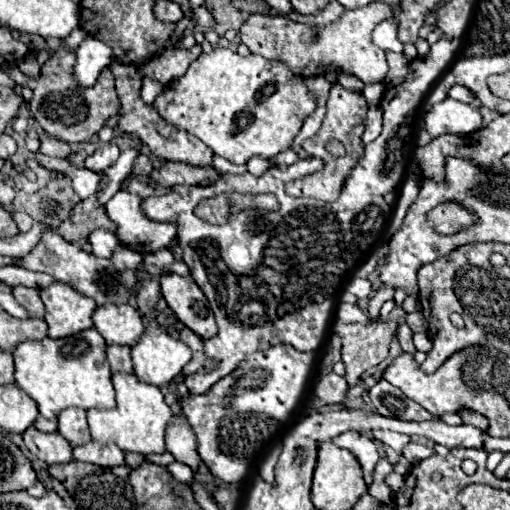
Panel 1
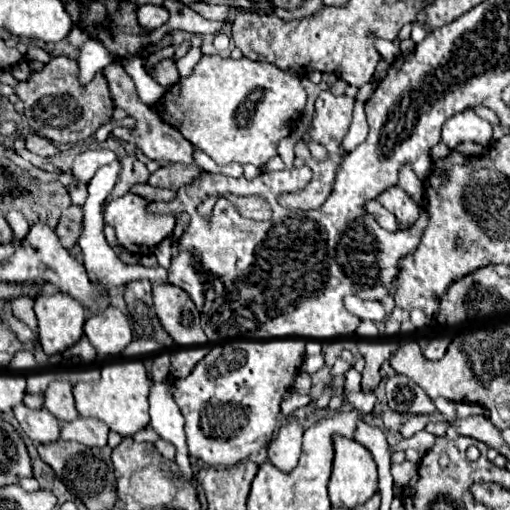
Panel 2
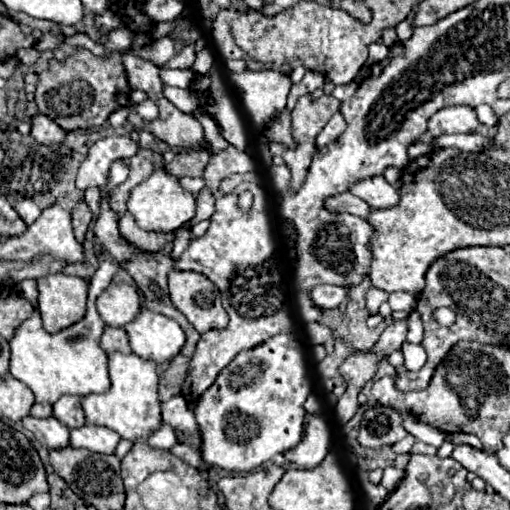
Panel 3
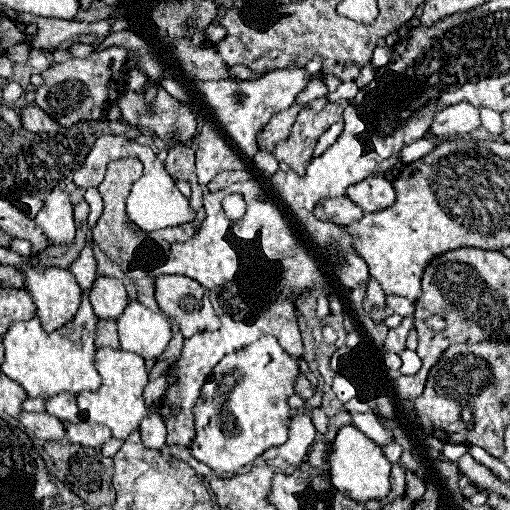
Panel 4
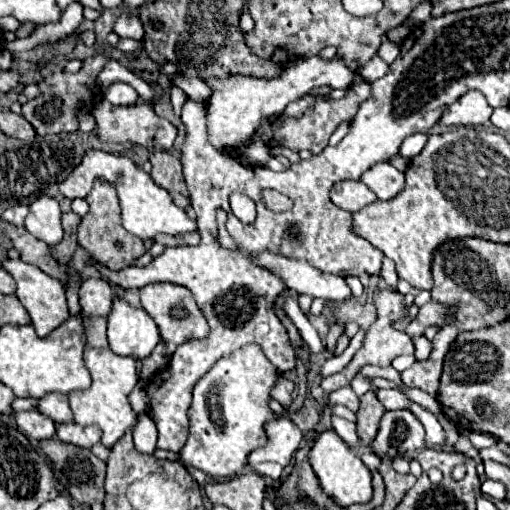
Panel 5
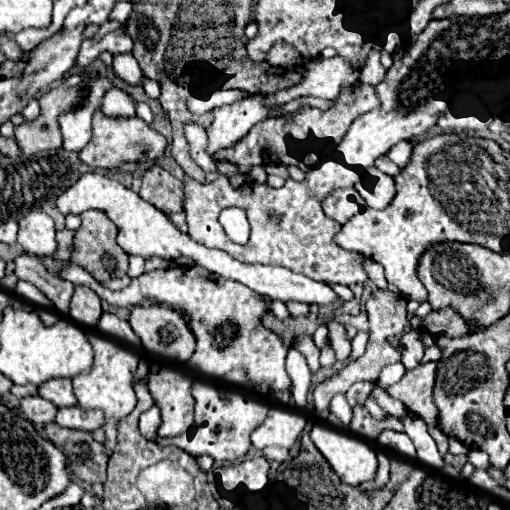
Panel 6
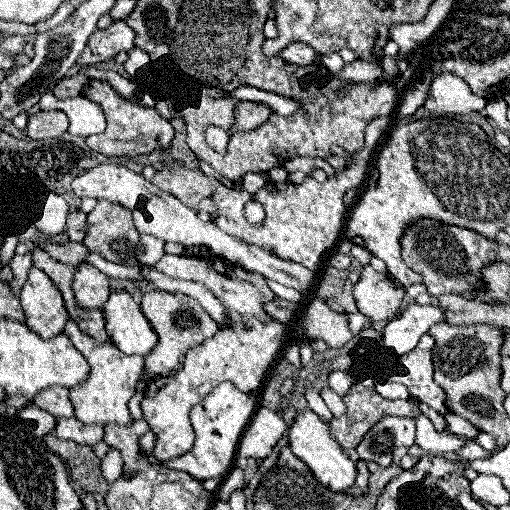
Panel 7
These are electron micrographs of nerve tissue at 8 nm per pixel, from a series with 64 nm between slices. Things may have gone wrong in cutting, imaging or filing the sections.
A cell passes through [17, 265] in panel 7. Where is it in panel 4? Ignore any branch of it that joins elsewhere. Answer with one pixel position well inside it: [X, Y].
[7, 276]

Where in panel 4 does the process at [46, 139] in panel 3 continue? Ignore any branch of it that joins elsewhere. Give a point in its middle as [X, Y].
[35, 121]

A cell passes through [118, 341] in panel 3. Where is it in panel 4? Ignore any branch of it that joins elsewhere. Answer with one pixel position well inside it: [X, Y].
[107, 336]

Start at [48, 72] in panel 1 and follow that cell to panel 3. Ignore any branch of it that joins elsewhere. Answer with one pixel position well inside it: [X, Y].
[80, 93]

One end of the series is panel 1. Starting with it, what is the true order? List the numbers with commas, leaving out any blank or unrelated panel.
1, 2, 3, 4, 5, 6, 7

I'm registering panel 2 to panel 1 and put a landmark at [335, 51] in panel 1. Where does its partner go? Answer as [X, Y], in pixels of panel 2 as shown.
[323, 50]

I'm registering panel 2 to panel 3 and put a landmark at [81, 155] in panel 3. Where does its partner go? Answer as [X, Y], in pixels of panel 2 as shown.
[67, 166]

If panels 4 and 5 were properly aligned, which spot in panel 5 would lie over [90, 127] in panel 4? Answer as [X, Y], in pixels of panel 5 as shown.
[74, 138]

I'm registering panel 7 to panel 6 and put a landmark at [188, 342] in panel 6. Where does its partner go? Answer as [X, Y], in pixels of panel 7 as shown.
[209, 325]

